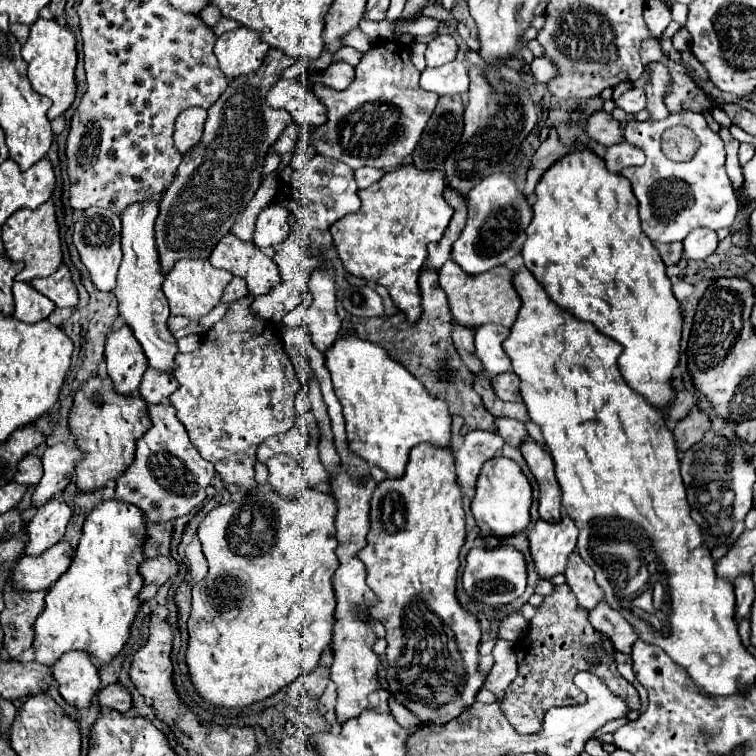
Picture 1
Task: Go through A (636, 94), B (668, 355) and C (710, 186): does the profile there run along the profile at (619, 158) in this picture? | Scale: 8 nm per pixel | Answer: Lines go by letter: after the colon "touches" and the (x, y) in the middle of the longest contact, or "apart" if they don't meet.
A: apart
B: touches (607, 167)
C: touches (640, 150)

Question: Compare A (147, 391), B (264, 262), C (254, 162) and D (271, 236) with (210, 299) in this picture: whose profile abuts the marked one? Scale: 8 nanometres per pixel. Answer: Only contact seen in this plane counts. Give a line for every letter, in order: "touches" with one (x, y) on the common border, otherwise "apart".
A: apart
B: touches (219, 268)
C: touches (185, 258)
D: apart

